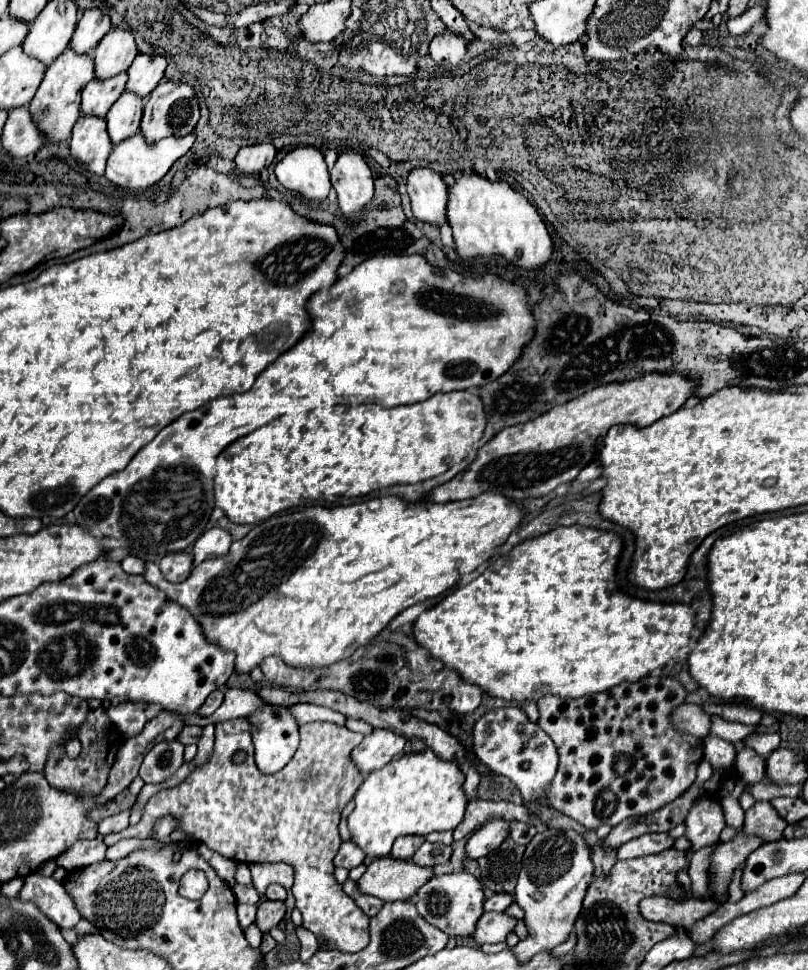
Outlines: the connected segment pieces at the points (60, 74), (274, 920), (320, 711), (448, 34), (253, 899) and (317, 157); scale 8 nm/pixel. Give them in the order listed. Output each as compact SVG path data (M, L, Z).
M67 48L47 68L47 74L45 74L35 98L29 102L29 110L33 114L33 120L35 120L35 124L39 124L41 132L45 132L47 142L63 142L71 136L71 128L81 114L81 110L79 110L81 90L85 88L85 84L89 80L93 80L93 76L95 76L93 56L91 54L77 54L71 48Z
M263 900L263 902L259 902L259 910L257 910L255 924L259 926L261 932L269 932L273 926L277 926L285 918L285 910L287 908L285 908L283 902Z
M295 704L289 708L291 714L297 718L299 724L305 724L305 722L315 722L315 720L327 720L327 722L335 722L335 724L341 724L345 722L345 716L335 712L335 710L329 710L325 706L315 706L315 704Z
M445 30L445 32L437 34L435 40L431 40L429 54L439 64L459 64L463 60L465 48L467 48L465 36L459 36L451 30Z
M235 884L233 892L237 896L237 902L241 904L257 904L261 900L253 884Z
M299 146L299 148L293 148L291 152L287 152L285 158L275 164L275 176L285 188L299 192L307 200L317 200L317 202L325 200L331 190L329 170L327 170L325 158L323 158L321 150L317 150L315 146Z

